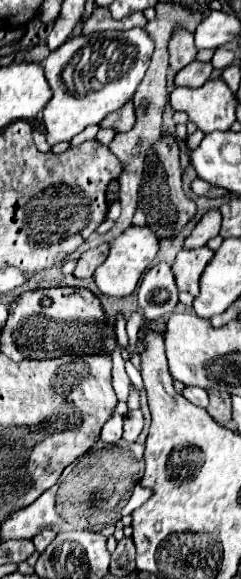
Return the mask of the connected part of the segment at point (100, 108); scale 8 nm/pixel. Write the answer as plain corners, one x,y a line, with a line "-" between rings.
144,28
124,32
106,30
94,34
78,34
68,38
60,48
50,52
44,62
46,80
54,92
44,108
46,140
50,146
68,142
90,124
100,124
110,112
122,108
142,82
154,44

